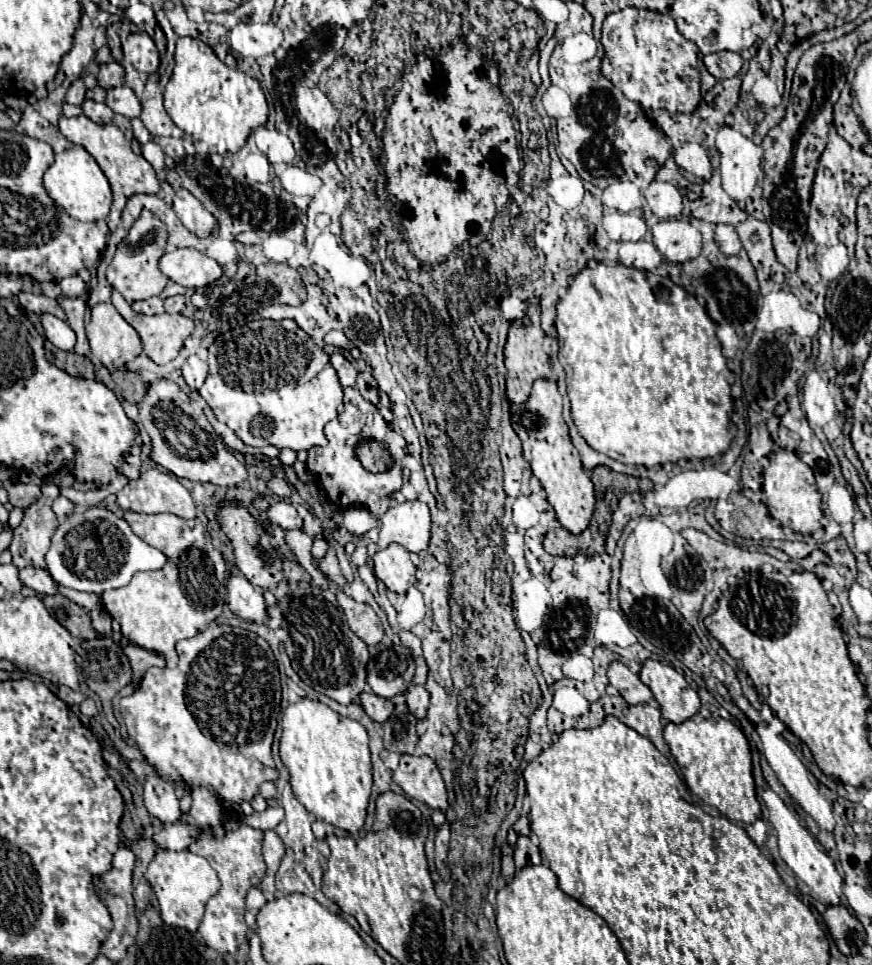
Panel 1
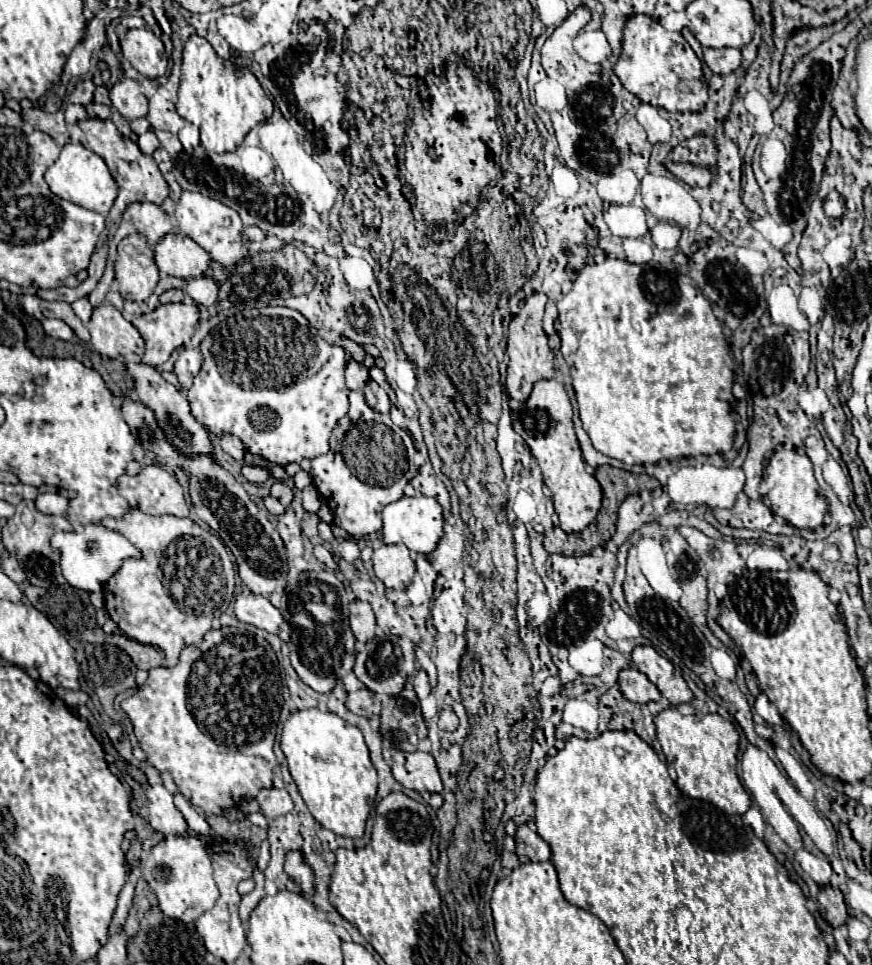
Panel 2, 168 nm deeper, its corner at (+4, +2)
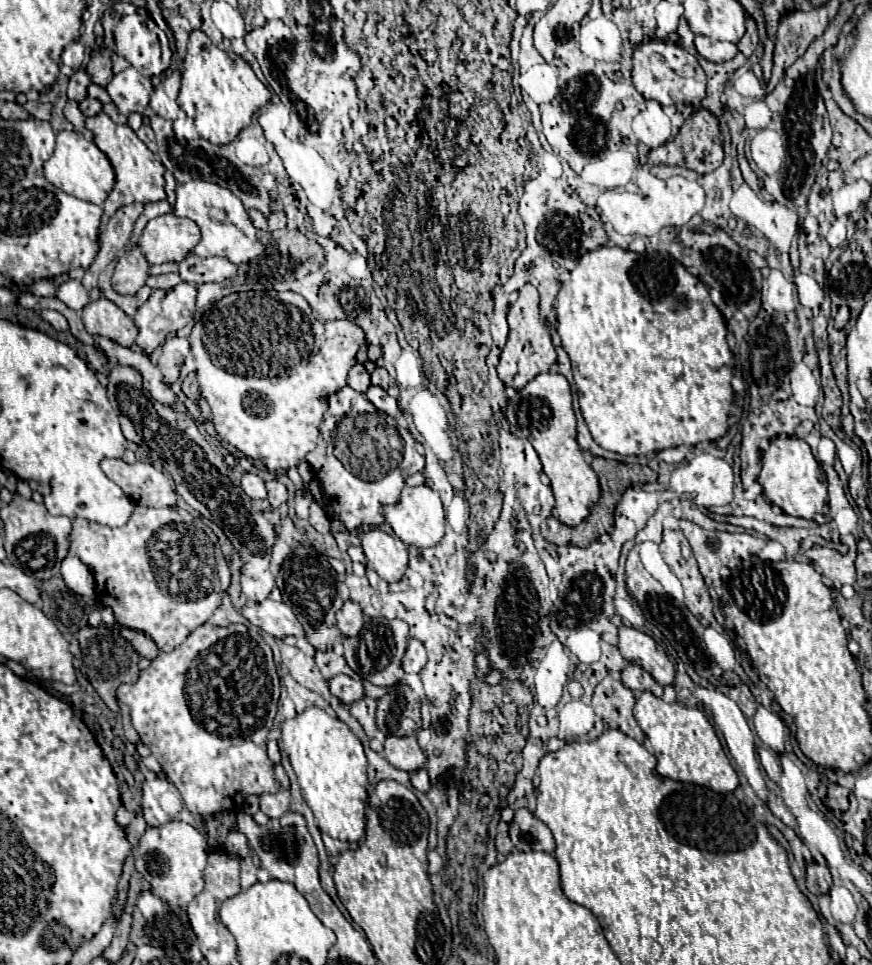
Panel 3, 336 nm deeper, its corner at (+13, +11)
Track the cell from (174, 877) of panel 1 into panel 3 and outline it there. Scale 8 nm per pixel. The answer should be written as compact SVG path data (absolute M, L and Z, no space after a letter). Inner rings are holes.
M168 822L158 828L147 826L138 844L136 870L152 884L152 894L170 906L186 908L204 890L204 866L208 858L206 836L186 822Z

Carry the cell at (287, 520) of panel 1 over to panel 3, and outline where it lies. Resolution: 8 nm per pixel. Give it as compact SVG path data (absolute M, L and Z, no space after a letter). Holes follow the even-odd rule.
M246 472L242 476L242 490L250 496L250 498L266 498L266 488L264 488L264 480L252 472Z

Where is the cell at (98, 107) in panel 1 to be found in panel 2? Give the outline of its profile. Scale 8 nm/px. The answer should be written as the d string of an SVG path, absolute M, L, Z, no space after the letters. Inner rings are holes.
M89 103L87 107L87 113L89 113L89 117L93 117L93 119L109 119L111 117L111 109L107 107L107 105L99 105L99 103Z

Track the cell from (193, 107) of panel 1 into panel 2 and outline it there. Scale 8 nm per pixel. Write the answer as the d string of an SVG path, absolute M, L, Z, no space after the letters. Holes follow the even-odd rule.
M199 35L187 39L181 71L177 113L201 129L201 145L209 151L235 151L259 121L273 115L273 103L265 95L257 77L247 67L237 67L231 61L221 59L211 43Z

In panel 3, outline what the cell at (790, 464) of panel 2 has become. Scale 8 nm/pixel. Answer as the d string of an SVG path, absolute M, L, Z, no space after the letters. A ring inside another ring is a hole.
M776 436L770 440L770 448L762 456L762 472L758 482L764 488L764 496L790 516L812 518L816 512L822 512L828 500L824 472L814 460L810 446L800 438Z

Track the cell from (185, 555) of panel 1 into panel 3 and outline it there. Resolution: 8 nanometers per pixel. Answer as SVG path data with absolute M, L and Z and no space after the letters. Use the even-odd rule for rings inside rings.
M136 506L126 526L120 528L76 518L70 550L92 570L96 598L114 610L116 622L144 632L162 652L170 652L214 614L230 586L230 570L218 538L202 526L206 524L182 508Z

